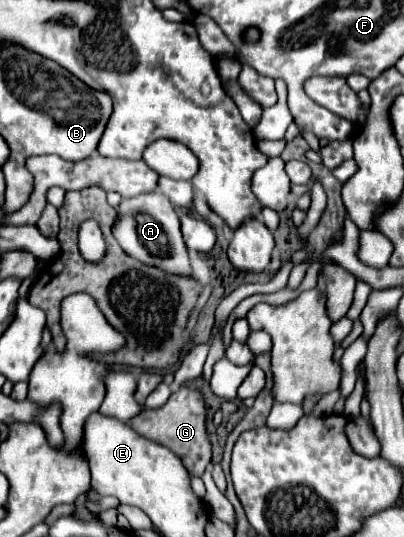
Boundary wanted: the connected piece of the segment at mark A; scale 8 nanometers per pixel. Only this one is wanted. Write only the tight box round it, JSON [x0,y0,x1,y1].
[112,192,192,278]

